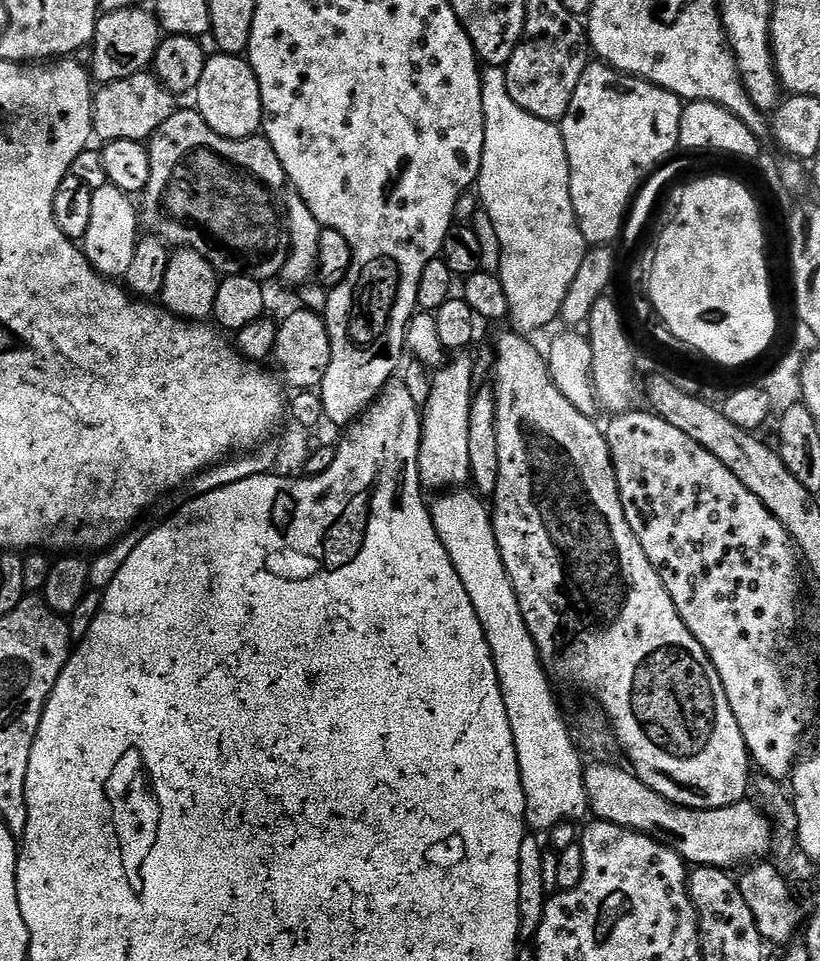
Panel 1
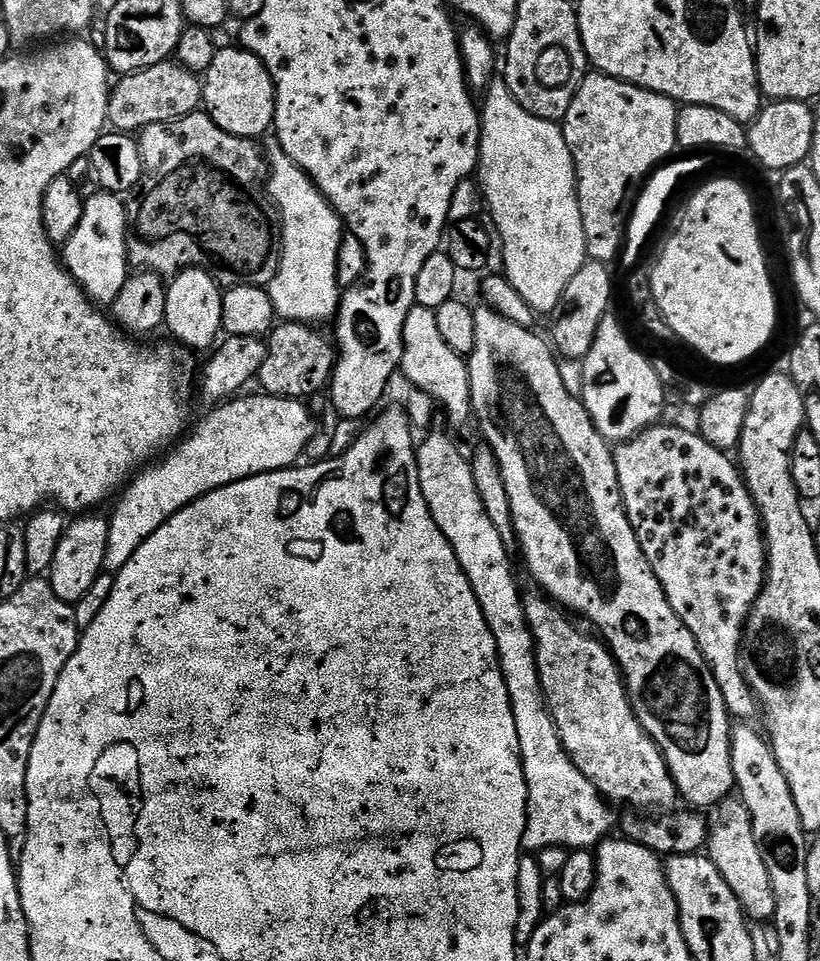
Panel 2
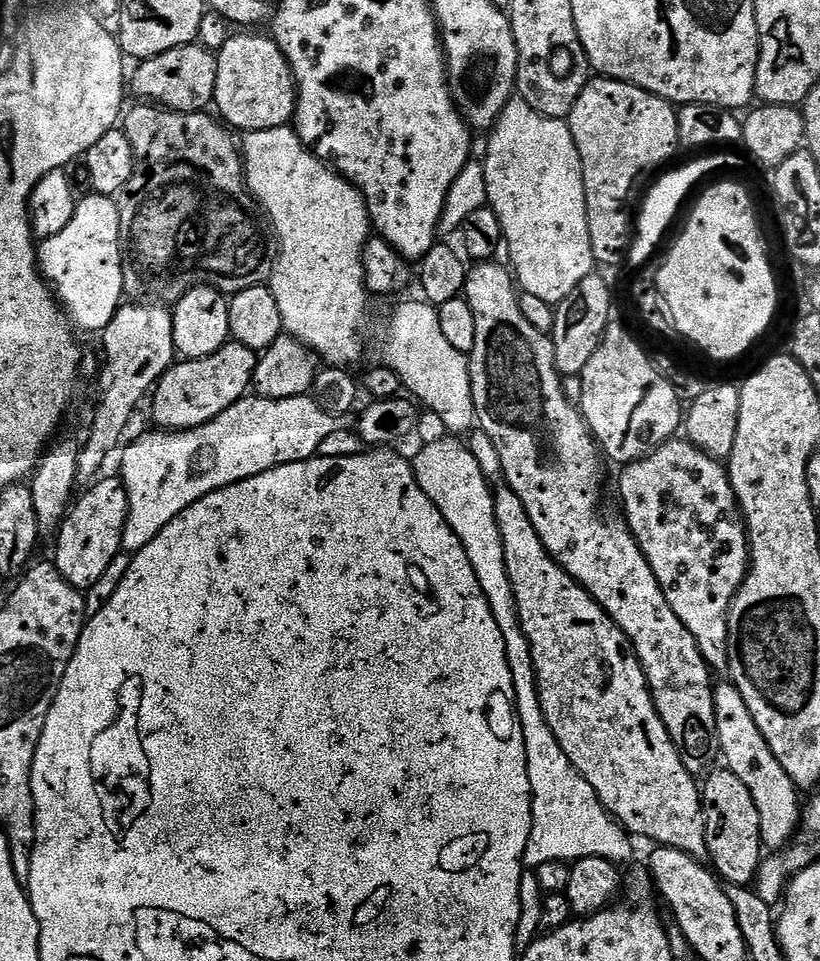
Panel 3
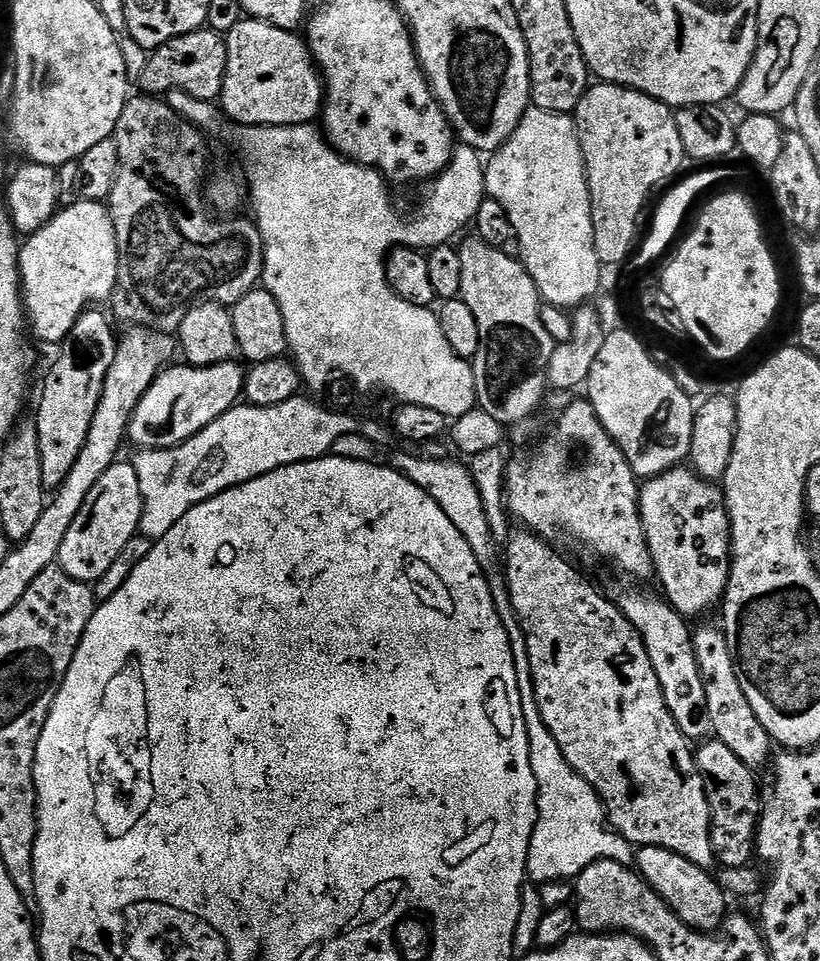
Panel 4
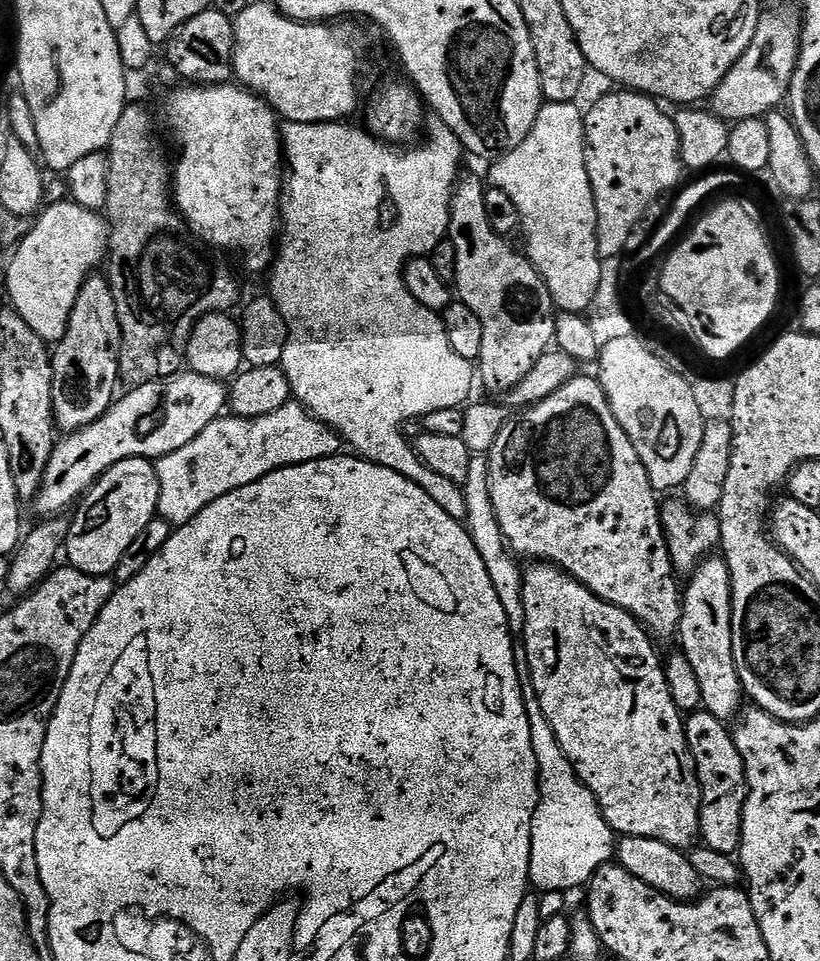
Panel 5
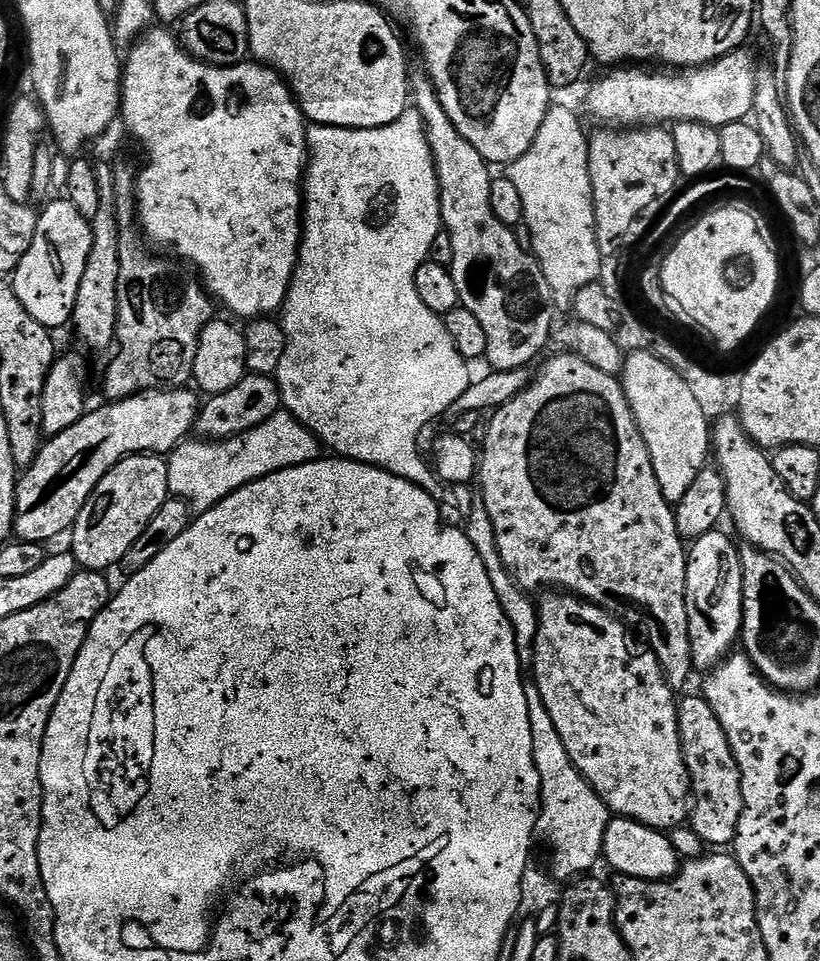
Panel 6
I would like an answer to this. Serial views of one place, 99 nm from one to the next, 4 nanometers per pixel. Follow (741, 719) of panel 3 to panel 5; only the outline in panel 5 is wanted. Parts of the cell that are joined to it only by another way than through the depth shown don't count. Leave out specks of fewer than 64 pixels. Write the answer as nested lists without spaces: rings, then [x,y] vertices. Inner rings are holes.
[[[713,554],[696,567],[691,573],[692,580],[682,592],[682,611],[678,629],[679,648],[683,656],[694,666],[694,674],[698,677],[698,686],[702,689],[703,711],[714,714],[714,718],[732,722],[741,715],[740,703],[745,703],[744,687],[738,678],[738,666],[734,662],[734,634],[732,633],[732,579],[730,570],[723,555]]]

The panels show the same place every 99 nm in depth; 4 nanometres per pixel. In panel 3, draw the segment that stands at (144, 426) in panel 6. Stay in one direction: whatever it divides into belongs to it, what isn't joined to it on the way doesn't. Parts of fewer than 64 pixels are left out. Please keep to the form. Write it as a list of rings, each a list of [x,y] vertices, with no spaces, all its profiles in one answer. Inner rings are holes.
[[[229,342],[206,358],[181,359],[173,364],[150,396],[155,427],[169,432],[189,432],[192,428],[210,422],[234,406],[234,402],[249,395],[257,359],[257,353],[246,346]]]

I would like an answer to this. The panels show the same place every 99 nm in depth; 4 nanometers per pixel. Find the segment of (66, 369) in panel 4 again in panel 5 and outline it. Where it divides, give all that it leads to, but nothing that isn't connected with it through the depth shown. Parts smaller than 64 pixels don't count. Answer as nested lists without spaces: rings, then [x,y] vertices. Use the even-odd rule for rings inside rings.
[[[107,275],[86,277],[68,319],[66,334],[52,352],[52,413],[61,433],[75,434],[81,428],[89,428],[108,413],[117,399],[120,350],[124,343],[117,303],[117,293],[110,286]]]

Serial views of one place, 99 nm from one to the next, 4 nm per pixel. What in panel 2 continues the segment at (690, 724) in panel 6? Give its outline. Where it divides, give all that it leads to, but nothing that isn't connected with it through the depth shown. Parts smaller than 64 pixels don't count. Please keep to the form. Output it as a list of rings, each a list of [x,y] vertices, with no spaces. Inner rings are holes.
[[[729,798],[716,805],[710,812],[710,829],[706,845],[706,855],[718,866],[718,874],[726,878],[726,886],[734,890],[734,898],[742,906],[749,921],[771,921],[774,914],[774,886],[770,886],[770,870],[766,870],[766,861],[754,838],[750,810],[739,798]]]

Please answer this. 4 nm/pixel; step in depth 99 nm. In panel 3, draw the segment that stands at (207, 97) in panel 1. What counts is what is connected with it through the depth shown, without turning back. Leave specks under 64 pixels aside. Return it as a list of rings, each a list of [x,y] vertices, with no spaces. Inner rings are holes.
[[[260,34],[229,35],[226,46],[216,53],[218,80],[212,95],[214,108],[219,119],[240,134],[291,125],[296,114],[296,80],[282,50],[269,35],[256,35]]]

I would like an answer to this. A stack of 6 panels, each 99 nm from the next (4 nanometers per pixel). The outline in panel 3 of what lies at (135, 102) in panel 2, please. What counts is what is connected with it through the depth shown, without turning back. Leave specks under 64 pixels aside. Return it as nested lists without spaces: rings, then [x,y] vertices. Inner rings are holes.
[[[199,42],[178,46],[174,50],[166,50],[166,54],[158,54],[149,60],[141,60],[135,65],[136,73],[130,76],[130,92],[137,96],[137,101],[151,102],[161,108],[168,108],[171,112],[203,112],[213,103],[212,95],[218,80],[218,62],[216,53],[209,52]]]

